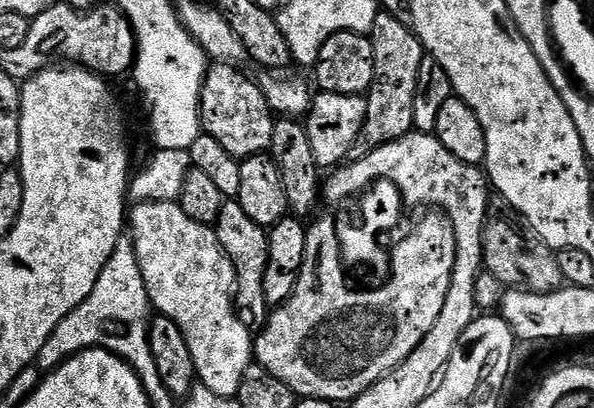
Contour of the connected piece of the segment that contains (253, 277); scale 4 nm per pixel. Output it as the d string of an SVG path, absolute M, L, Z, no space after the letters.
M239 200L225 201L222 212L218 212L215 224L216 239L224 249L224 254L232 262L236 270L236 295L234 301L242 324L253 332L259 332L268 322L270 307L262 292L262 282L266 276L266 260L268 259L268 230L254 224Z

